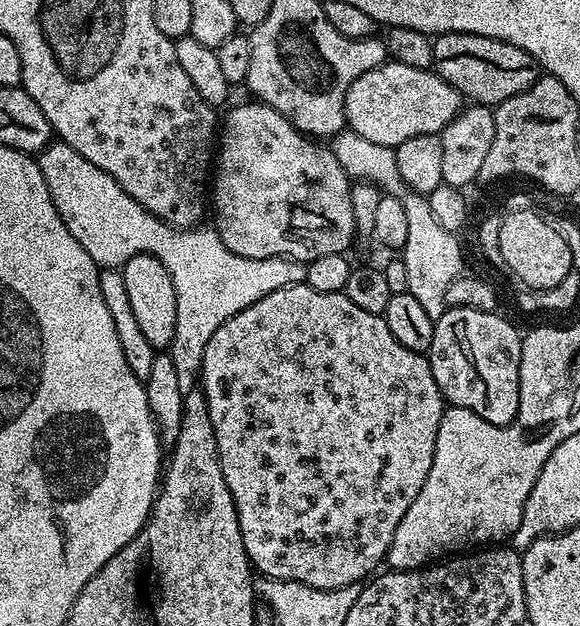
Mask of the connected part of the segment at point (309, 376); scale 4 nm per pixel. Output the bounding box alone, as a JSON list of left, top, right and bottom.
[199,283,447,590]

